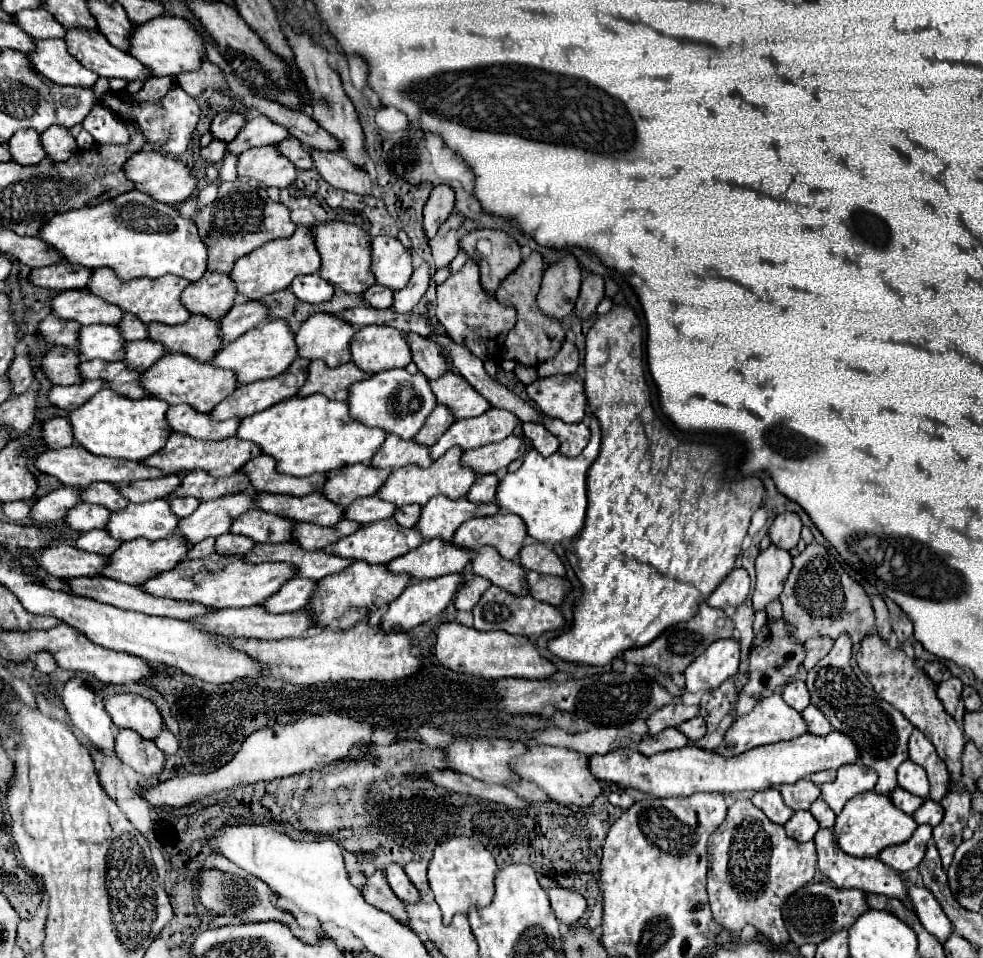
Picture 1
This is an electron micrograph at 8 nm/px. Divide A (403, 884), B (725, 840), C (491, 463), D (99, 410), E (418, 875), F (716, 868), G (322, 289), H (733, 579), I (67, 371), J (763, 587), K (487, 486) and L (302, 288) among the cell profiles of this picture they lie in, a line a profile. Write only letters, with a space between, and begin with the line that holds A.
A
B F
C
D
E
G L
H
I
J
K

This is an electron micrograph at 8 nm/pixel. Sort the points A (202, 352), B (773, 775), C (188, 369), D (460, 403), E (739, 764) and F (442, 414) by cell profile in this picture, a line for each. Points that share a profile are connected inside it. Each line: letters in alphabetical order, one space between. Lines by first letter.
A
B E
C
D
F

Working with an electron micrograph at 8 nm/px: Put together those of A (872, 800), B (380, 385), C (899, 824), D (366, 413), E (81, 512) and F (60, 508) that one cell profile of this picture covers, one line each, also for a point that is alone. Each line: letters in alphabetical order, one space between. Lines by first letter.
A C
B D
E
F

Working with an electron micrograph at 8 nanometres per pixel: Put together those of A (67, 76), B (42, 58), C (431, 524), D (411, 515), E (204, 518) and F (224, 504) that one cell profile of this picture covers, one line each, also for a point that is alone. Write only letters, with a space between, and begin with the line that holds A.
A B
C
D
E F

